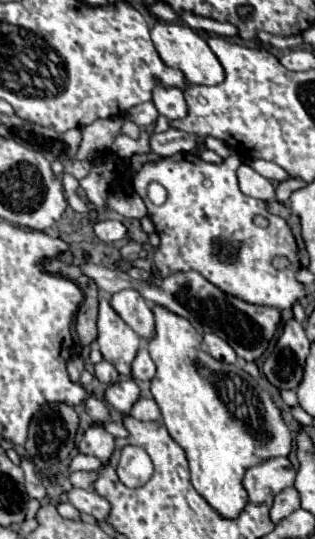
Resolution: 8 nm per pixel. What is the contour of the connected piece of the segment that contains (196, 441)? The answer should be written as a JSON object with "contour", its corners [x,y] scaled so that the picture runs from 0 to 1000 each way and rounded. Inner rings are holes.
{"contour":[[[483,568],[495,590],[495,620],[470,635],[470,653],[495,675],[495,698],[483,701],[483,731],[527,776],[527,794],[540,809],[584,831],[603,857],[610,902],[622,913],[711,961],[749,961],[787,931],[781,909],[768,902],[768,883],[794,865],[825,861],[844,850],[914,846],[927,831],[927,805],[895,783],[889,761],[863,735],[838,720],[832,705],[800,701],[768,683],[743,675],[705,675],[654,657],[641,642],[641,620],[578,586],[527,575],[521,568]]]}

